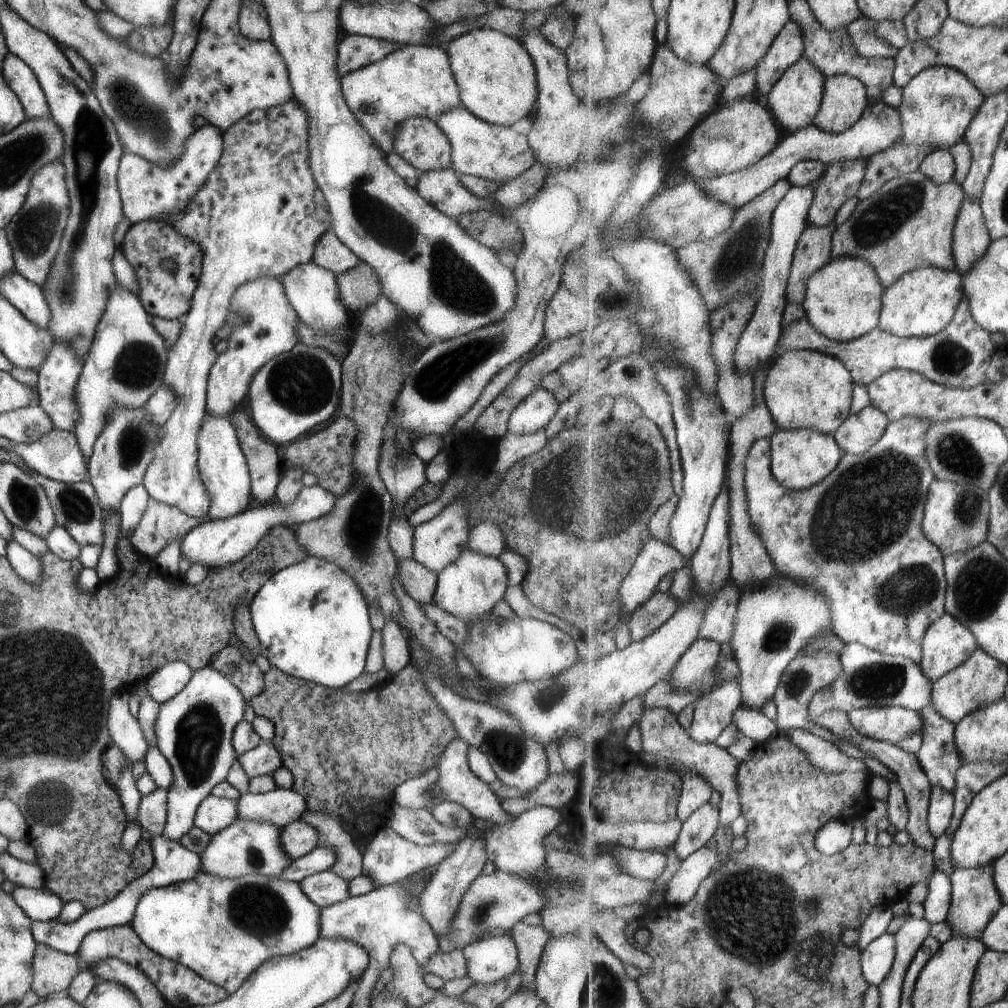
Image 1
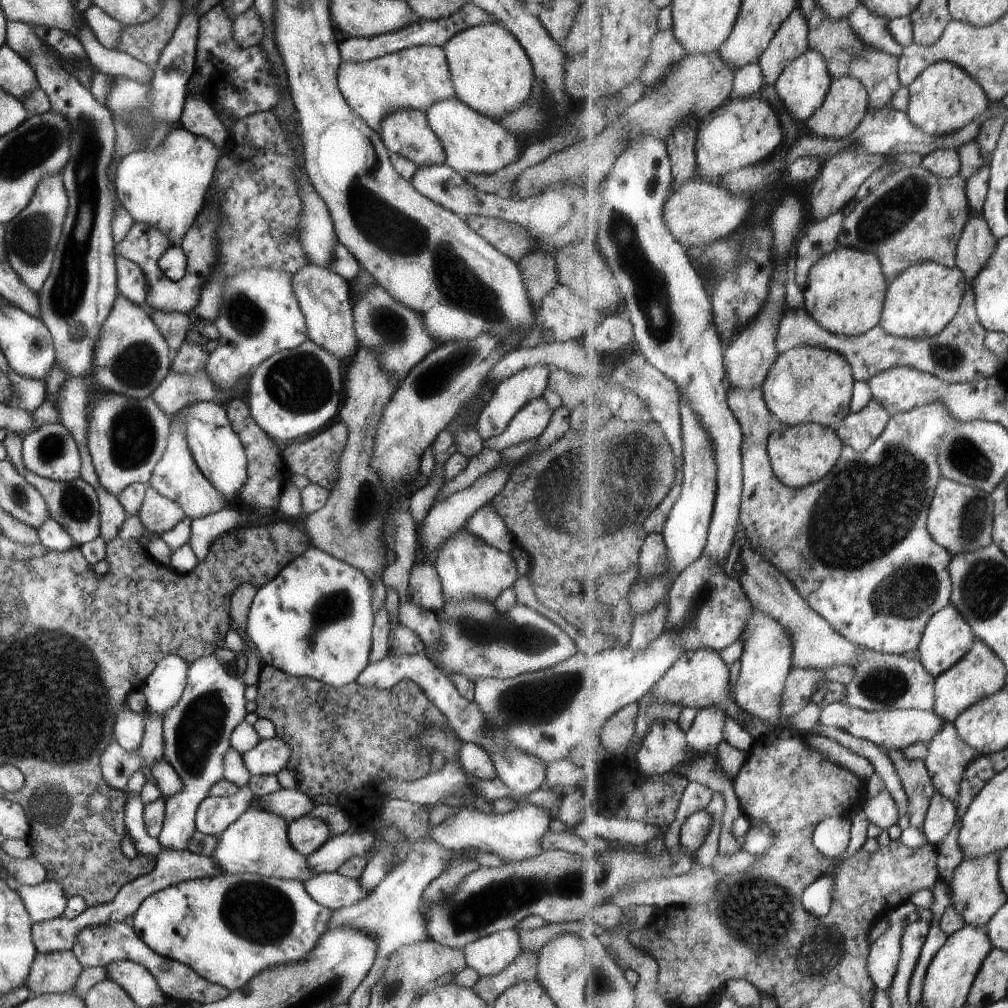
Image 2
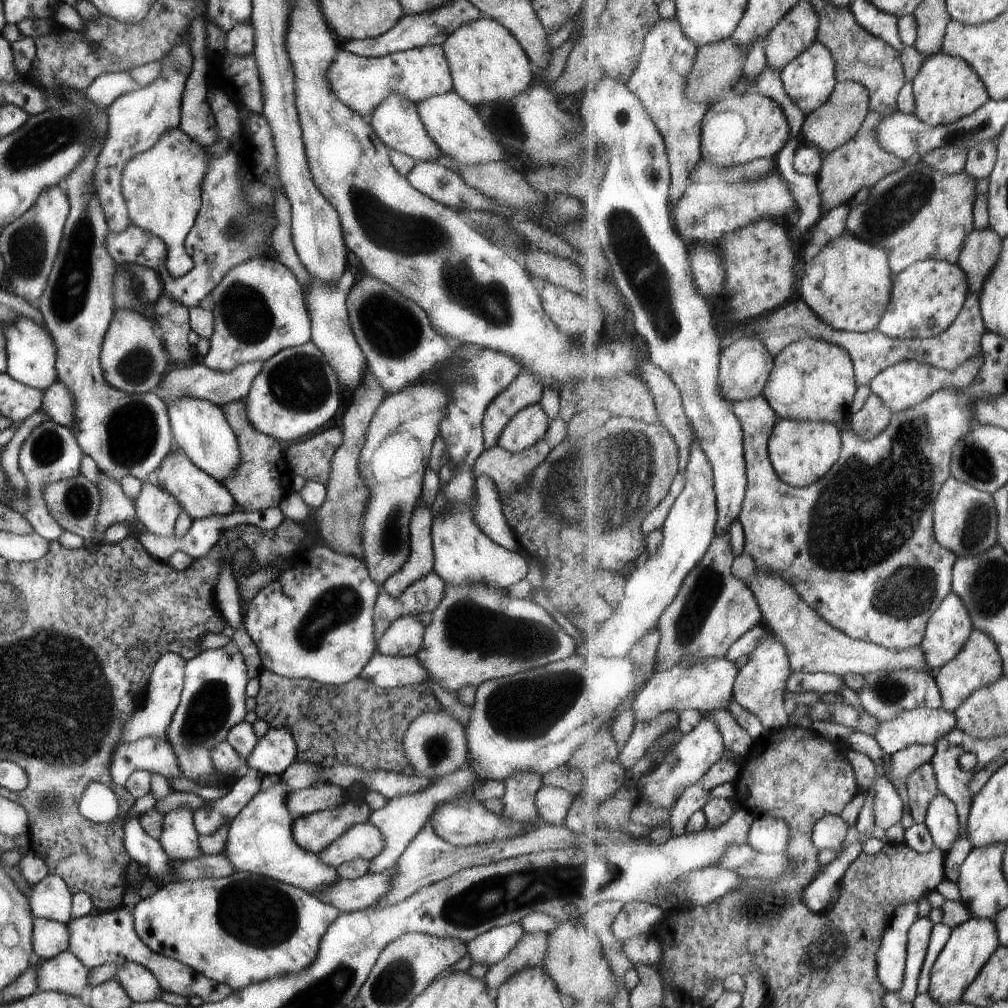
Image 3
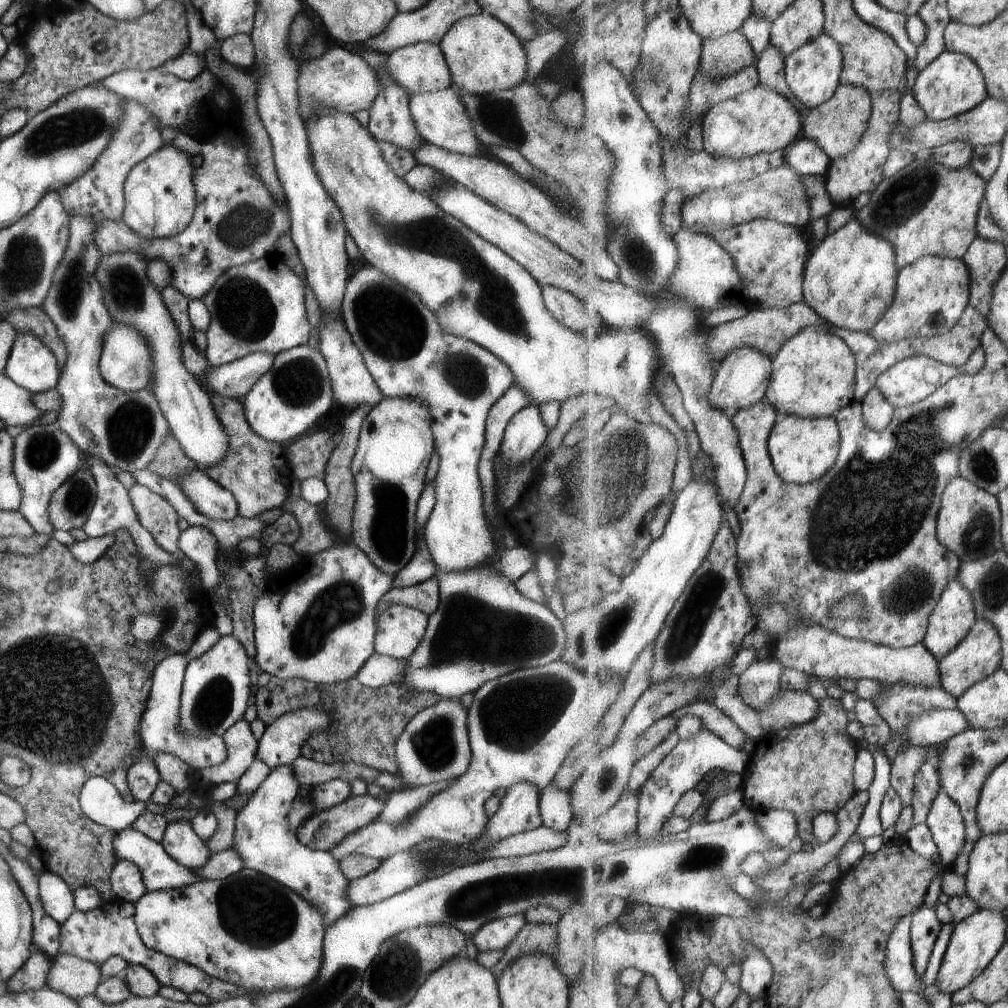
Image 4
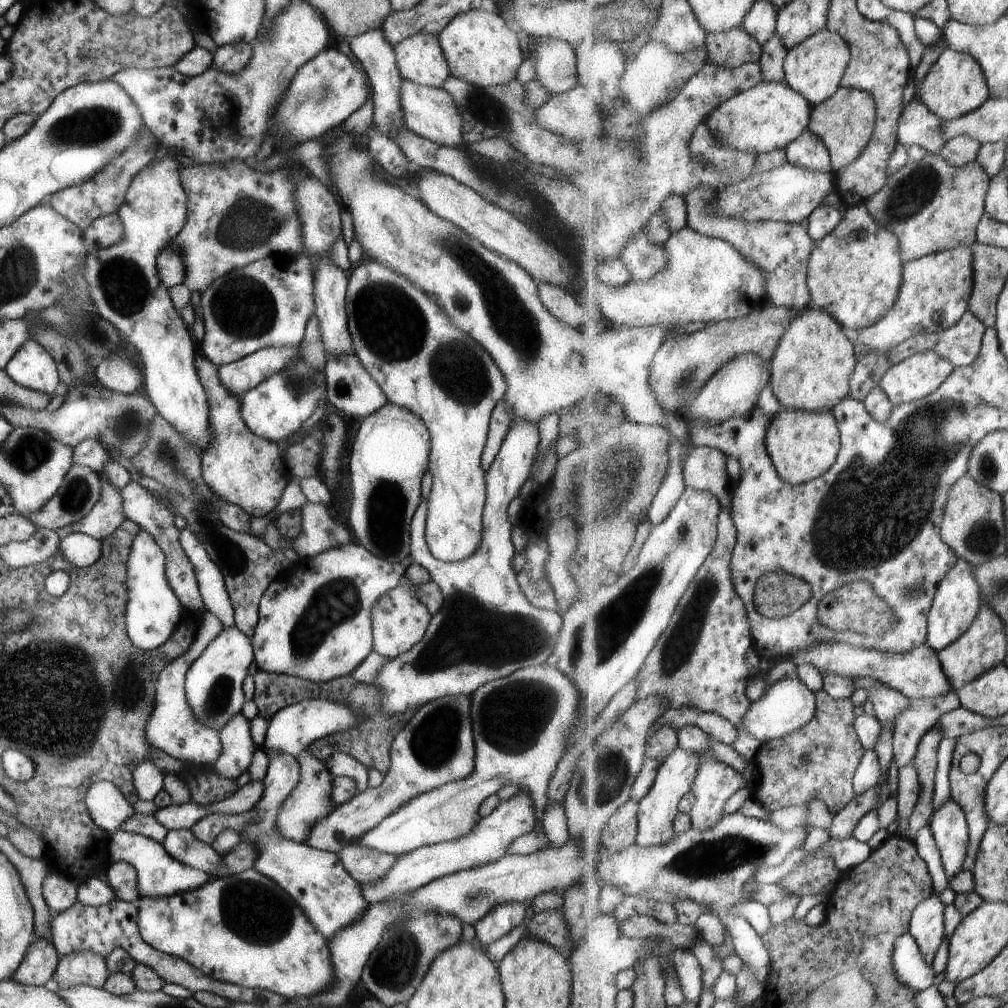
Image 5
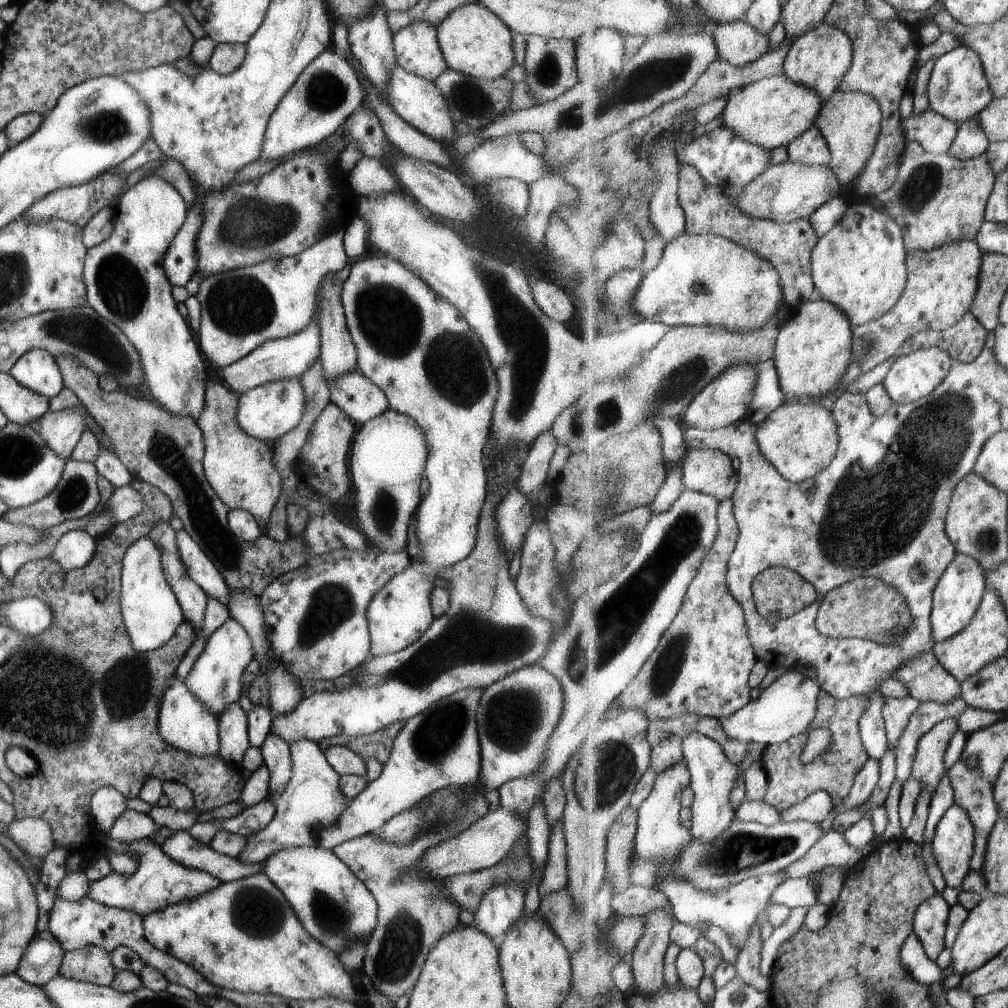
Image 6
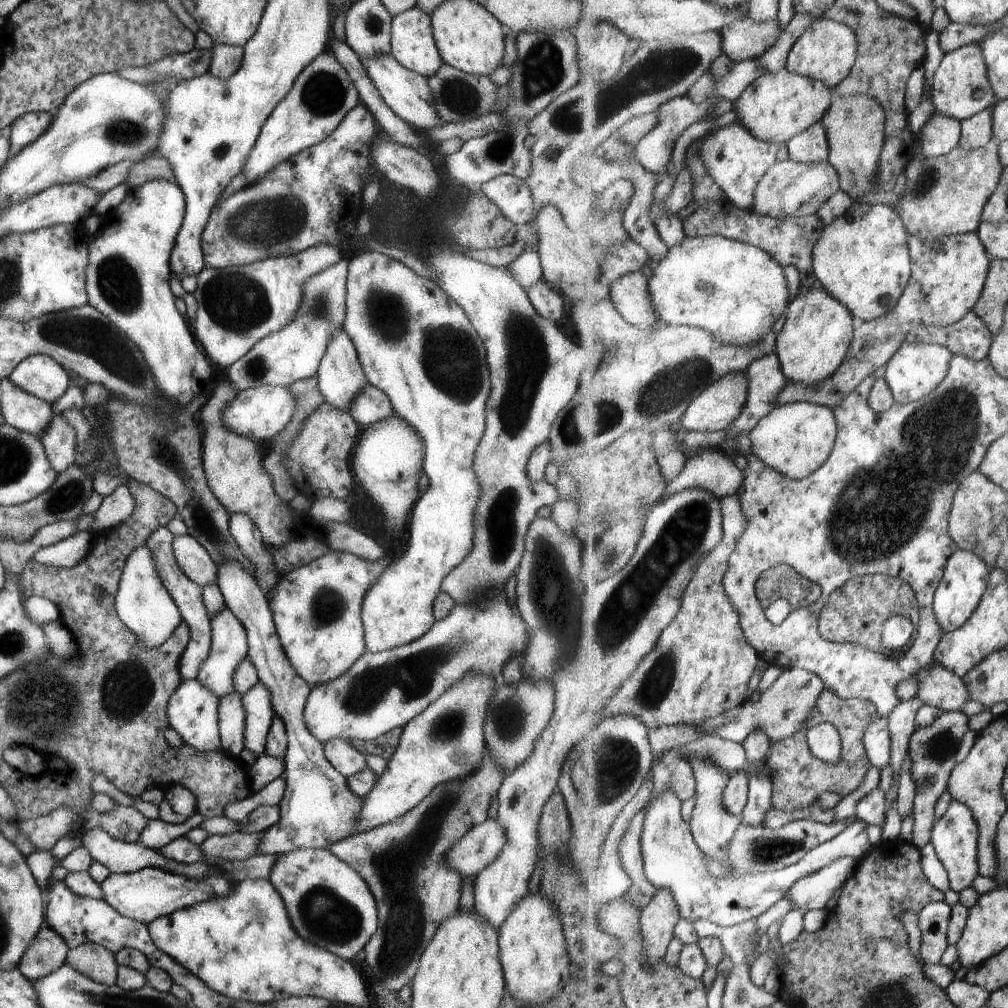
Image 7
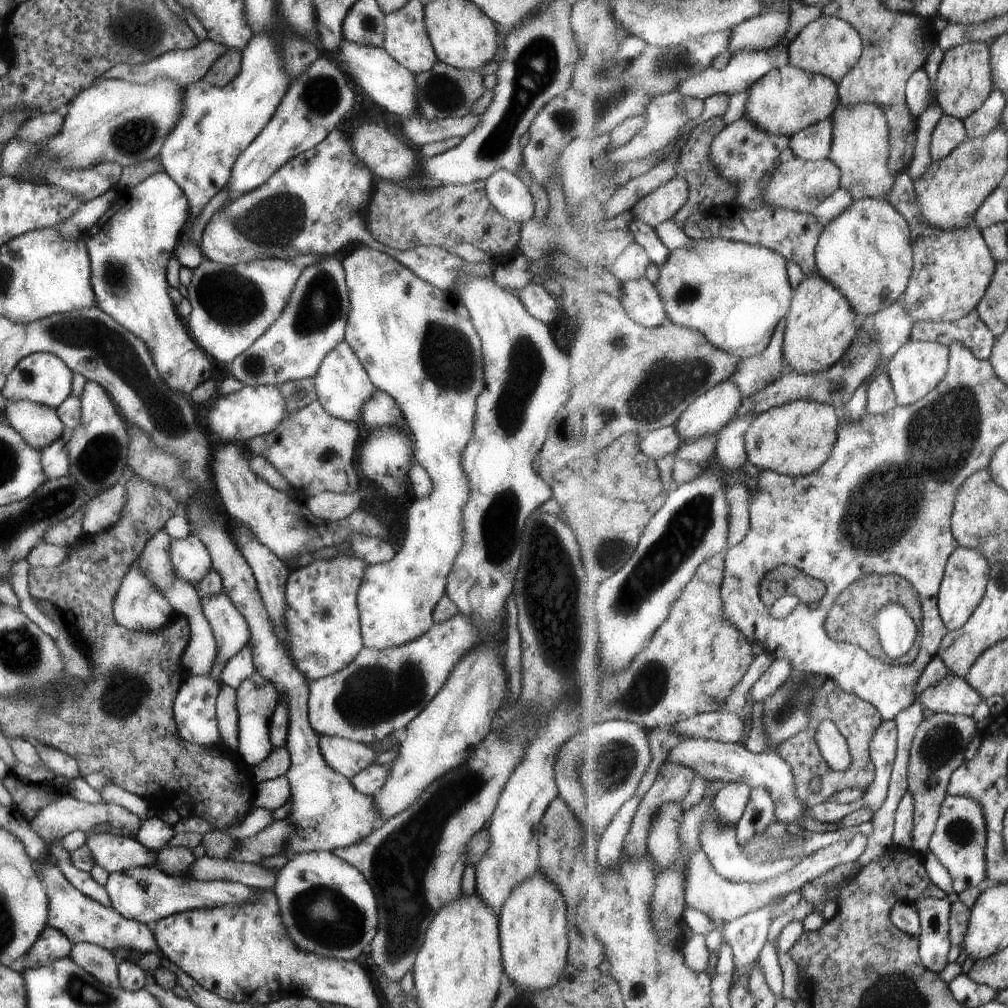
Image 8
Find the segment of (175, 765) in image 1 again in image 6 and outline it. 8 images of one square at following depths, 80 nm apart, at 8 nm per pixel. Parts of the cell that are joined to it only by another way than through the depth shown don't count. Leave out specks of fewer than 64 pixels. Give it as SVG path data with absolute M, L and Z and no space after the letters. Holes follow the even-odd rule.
M231 616L219 626L204 644L202 653L193 663L192 669L182 680L186 687L202 702L212 715L219 716L230 704L237 703L242 695L241 675L245 665L253 660L251 639L243 627ZM184 830L172 832L160 844L160 849L172 861L190 869L205 871L220 881L232 881L248 874L262 873L262 862L256 865L243 864L236 858L215 852L209 845L201 844Z

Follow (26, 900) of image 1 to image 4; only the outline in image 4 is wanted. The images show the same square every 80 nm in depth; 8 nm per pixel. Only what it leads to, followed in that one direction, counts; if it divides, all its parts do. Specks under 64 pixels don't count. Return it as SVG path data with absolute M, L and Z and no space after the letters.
M44 870L39 876L38 901L43 904L45 914L61 924L74 910L73 890L57 874Z

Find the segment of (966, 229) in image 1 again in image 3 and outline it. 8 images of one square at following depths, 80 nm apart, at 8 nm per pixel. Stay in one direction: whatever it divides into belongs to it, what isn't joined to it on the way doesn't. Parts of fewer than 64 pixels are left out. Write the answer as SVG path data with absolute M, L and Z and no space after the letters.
M975 229L967 236L958 264L968 274L970 292L981 296L983 284L995 270L1001 252L1003 252L1003 238L993 229Z

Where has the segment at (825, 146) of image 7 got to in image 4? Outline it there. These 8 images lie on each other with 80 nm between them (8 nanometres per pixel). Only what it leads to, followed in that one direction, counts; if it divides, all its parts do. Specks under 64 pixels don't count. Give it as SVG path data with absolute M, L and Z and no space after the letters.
M801 136L786 149L786 162L800 175L820 176L827 178L827 170L830 170L832 159L827 155L823 146L813 138Z

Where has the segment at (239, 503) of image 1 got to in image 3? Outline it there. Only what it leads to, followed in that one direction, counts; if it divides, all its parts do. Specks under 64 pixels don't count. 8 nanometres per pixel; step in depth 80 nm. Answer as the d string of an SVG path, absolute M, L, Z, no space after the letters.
M195 397L176 399L174 403L165 405L169 424L176 444L197 468L204 470L216 481L231 478L239 466L240 452L235 435L226 421L220 406Z

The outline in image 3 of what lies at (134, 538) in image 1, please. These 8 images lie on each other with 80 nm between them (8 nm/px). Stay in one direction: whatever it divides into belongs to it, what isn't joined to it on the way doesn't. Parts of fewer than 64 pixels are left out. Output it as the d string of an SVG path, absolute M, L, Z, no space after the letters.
M145 480L132 504L137 522L147 533L173 537L174 522L182 512L175 498Z

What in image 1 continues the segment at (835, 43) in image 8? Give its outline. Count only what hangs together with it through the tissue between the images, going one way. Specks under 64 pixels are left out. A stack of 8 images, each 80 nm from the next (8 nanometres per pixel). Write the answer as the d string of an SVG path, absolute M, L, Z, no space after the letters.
M804 56L787 70L783 78L764 99L767 108L772 112L781 130L783 130L784 136L794 135L814 124L815 117L821 110L825 81L826 76Z

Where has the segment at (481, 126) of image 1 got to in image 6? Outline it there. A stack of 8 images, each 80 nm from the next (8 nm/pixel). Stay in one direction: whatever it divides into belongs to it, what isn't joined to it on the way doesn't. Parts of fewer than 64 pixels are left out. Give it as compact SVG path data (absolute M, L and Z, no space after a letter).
M396 64L390 72L384 94L386 102L395 111L395 114L415 130L436 141L449 140L451 142L455 138L453 120L445 99L431 81L405 72Z

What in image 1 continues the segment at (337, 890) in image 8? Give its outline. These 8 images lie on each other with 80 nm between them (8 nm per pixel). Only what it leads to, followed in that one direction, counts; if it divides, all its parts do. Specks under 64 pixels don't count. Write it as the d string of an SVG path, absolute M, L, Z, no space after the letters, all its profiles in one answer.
M237 819L223 830L210 835L207 846L200 852L200 872L207 873L220 879L234 879L243 875L261 875L276 877L279 871L291 864L293 859L280 848L278 836L280 829L269 823L244 821Z

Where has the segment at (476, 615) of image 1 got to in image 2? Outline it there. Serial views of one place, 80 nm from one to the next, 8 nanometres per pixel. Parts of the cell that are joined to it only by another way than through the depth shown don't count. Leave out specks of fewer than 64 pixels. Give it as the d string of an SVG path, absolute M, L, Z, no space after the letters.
M465 528L454 532L441 545L433 566L441 583L444 602L464 599L492 602L503 589L511 587L517 578L515 564L509 553L505 554L487 546L482 540L471 536Z

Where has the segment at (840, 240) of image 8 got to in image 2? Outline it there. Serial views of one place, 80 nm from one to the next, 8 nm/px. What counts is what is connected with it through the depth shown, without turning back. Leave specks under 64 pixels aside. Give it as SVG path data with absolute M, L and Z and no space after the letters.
M853 247L837 248L811 269L804 288L804 307L825 330L861 336L880 326L888 290L889 282L877 255Z

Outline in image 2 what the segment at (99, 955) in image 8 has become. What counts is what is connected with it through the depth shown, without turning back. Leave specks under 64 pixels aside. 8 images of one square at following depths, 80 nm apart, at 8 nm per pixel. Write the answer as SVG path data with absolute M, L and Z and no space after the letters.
M71 951L35 953L26 978L26 987L35 996L67 993L83 967Z

